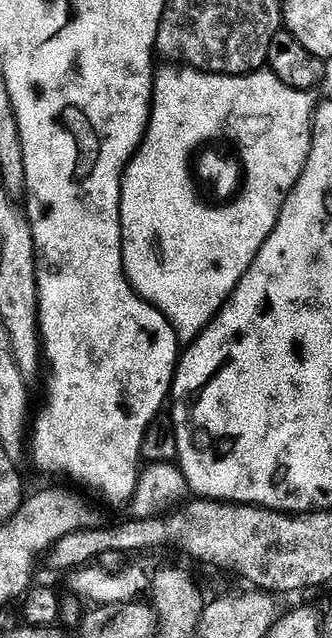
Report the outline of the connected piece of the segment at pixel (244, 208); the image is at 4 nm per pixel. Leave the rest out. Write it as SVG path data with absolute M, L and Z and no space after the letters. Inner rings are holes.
M180 66L175 70L177 72L164 72L161 76L159 73L155 77L152 85L152 113L148 119L148 129L144 135L144 141L140 143L140 149L133 154L131 162L124 167L124 176L120 179L120 233L122 236L128 236L128 244L132 244L132 240L136 240L136 236L148 236L148 232L160 232L160 236L164 236L164 232L168 232L168 236L172 236L172 232L180 232L180 236L188 236L188 232L196 232L196 244L212 244L212 240L224 240L224 244L228 244L228 248L232 248L232 244L236 244L236 248L240 248L240 256L244 256L244 260L240 260L240 273L245 275L248 267L254 262L258 250L274 230L284 200L296 185L304 169L304 163L308 161L308 147L312 144L313 93L311 91L299 92L296 88L286 86L273 72L267 70L261 70L261 72L252 70L243 76L218 76L191 66ZM220 128L232 130L234 142L238 142L234 146L246 146L246 168L244 168L244 186L242 186L244 194L200 194L196 198L190 178L188 178L188 170L186 170L188 154L196 144L208 140L210 136L216 136Z

